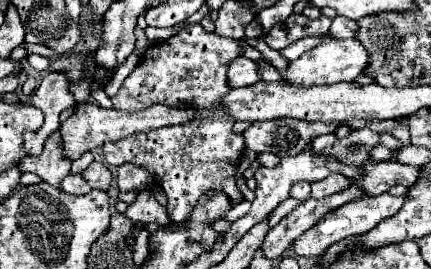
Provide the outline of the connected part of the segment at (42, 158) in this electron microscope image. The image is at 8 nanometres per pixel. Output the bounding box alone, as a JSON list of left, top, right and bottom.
[19,129,71,187]

